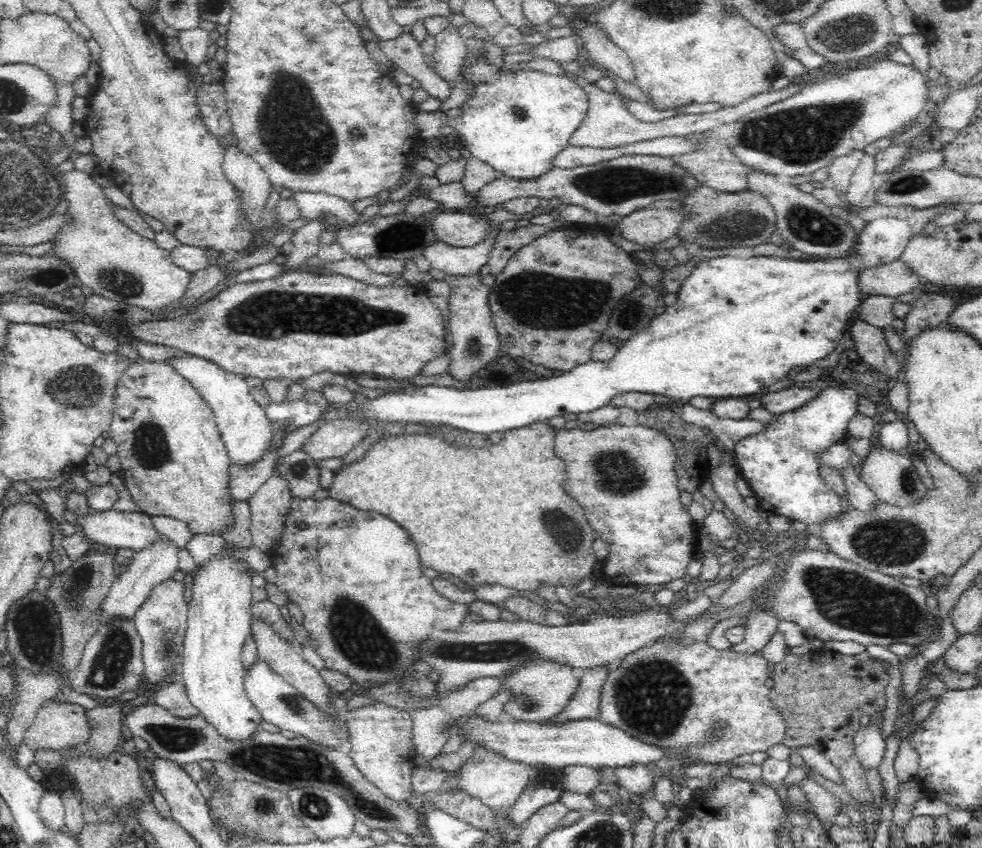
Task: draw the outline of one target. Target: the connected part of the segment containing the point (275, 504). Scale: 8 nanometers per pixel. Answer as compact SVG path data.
M277 470L248 498L253 543L265 553L278 543L283 530L283 513L291 502L289 482Z

